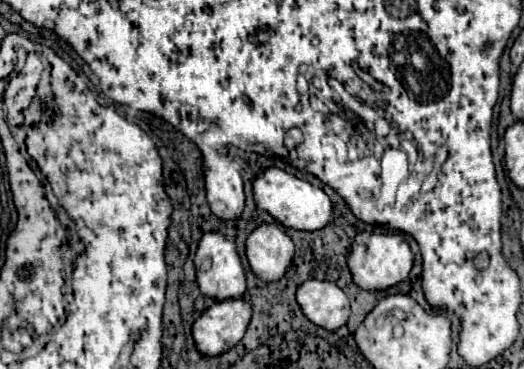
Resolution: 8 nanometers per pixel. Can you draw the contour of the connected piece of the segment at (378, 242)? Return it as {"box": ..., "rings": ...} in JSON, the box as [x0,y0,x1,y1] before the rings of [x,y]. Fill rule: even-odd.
{"box":[348,233,414,291],"rings":[[[358,233],[352,241],[348,253],[348,267],[352,271],[352,279],[366,291],[388,289],[410,275],[414,265],[414,255],[410,251],[408,241],[400,233]]]}

